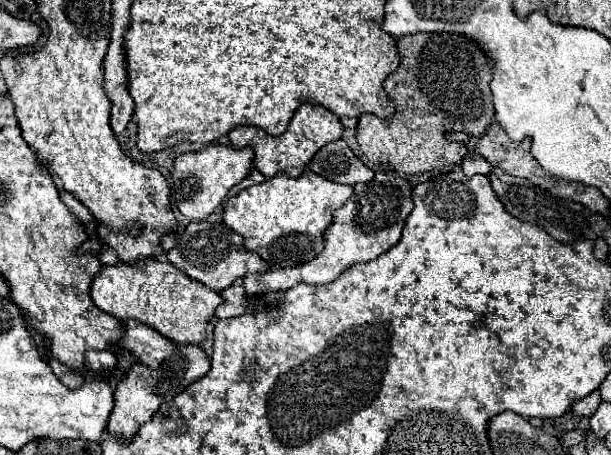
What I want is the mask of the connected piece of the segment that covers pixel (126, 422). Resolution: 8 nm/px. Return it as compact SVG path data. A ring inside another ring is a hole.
M180 344L178 352L162 364L162 368L148 368L146 364L134 364L122 382L116 384L114 392L114 410L110 414L108 430L112 436L132 438L136 430L152 418L152 414L160 408L160 404L170 402L174 396L178 396L184 388L188 388L194 380L202 378L210 370L210 358L206 356L202 346L196 344Z

